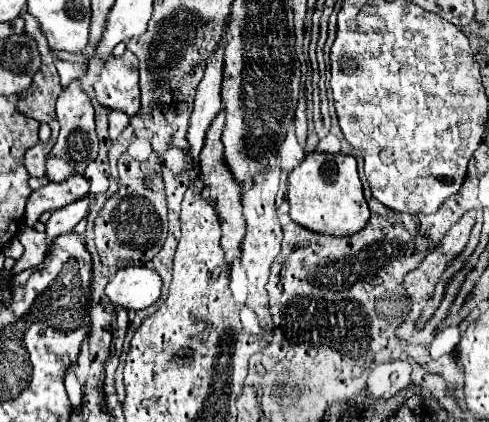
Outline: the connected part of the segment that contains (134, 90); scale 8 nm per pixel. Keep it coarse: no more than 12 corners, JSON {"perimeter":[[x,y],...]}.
{"perimeter":[[108,57],[94,83],[106,109],[140,109],[138,59]]}

